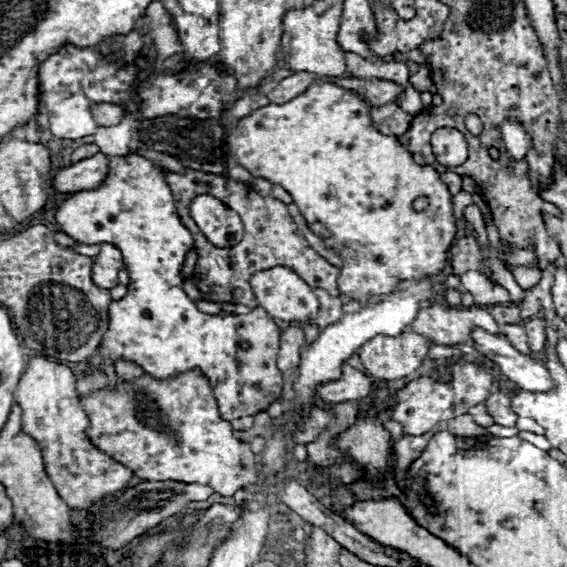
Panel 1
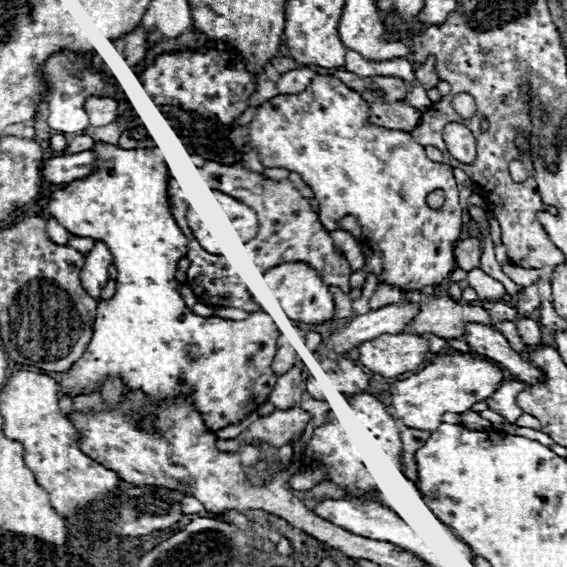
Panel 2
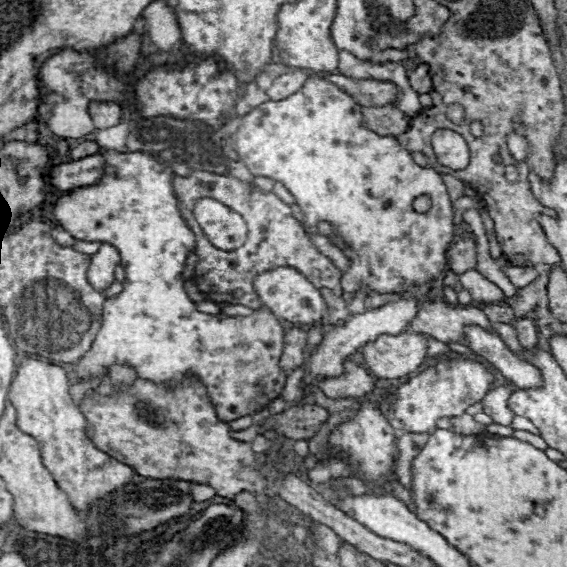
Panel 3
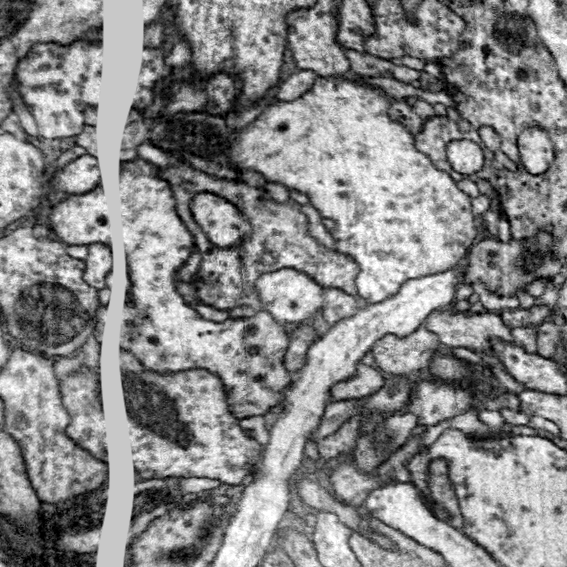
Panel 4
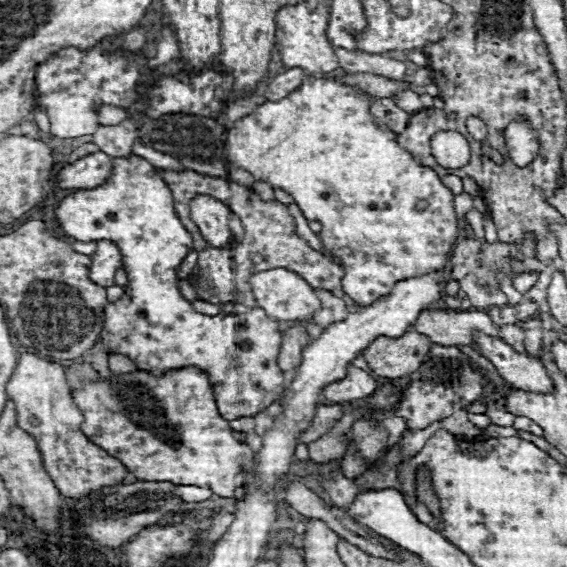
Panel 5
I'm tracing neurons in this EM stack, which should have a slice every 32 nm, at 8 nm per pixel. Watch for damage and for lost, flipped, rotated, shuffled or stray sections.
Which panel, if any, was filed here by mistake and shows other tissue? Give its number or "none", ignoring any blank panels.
none

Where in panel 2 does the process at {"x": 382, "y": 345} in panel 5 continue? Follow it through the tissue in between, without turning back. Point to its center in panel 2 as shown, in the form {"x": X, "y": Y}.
{"x": 388, "y": 355}

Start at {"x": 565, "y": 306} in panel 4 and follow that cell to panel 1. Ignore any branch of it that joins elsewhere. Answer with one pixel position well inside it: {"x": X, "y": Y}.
{"x": 566, "y": 307}

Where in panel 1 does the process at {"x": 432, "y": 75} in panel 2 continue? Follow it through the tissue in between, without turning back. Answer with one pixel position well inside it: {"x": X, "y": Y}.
{"x": 422, "y": 80}

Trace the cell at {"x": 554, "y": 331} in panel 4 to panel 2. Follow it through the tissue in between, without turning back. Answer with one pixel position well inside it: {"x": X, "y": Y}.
{"x": 531, "y": 333}

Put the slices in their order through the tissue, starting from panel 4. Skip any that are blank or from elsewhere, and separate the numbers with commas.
4, 5, 1, 3, 2

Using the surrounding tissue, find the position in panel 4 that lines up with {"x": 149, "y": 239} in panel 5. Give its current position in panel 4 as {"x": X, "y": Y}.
{"x": 150, "y": 242}

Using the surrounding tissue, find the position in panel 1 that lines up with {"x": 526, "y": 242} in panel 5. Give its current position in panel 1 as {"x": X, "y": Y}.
{"x": 528, "y": 239}

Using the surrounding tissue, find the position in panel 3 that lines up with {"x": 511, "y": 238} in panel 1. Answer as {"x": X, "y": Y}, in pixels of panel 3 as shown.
{"x": 510, "y": 241}

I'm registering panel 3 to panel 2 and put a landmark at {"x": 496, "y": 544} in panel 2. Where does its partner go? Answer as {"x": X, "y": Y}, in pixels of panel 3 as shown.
{"x": 487, "y": 550}

